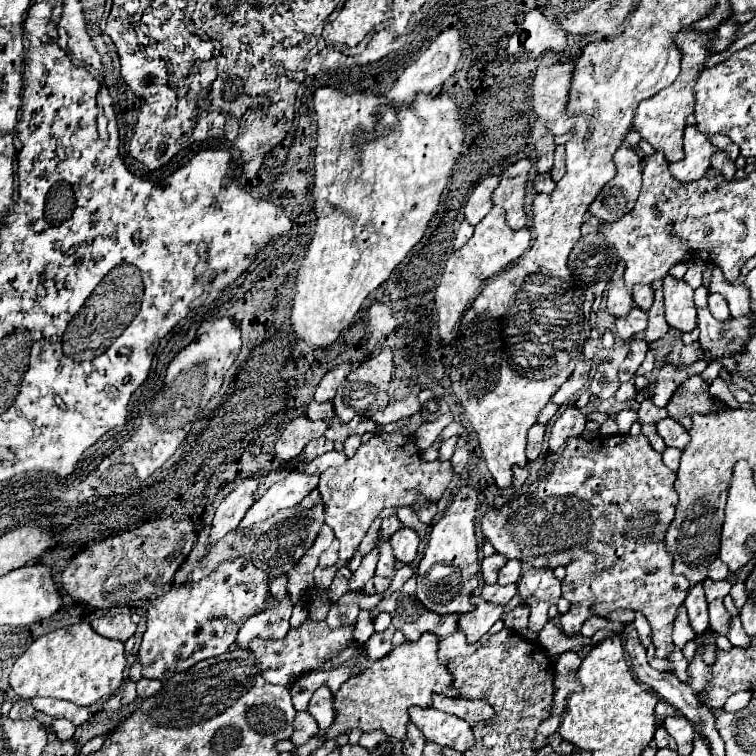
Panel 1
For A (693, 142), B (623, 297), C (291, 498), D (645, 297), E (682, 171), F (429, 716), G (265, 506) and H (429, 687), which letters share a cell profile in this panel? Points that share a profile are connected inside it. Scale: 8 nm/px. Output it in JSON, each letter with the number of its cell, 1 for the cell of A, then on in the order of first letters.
{"A":1,"B":2,"C":3,"D":4,"E":1,"F":5,"G":3,"H":6}

